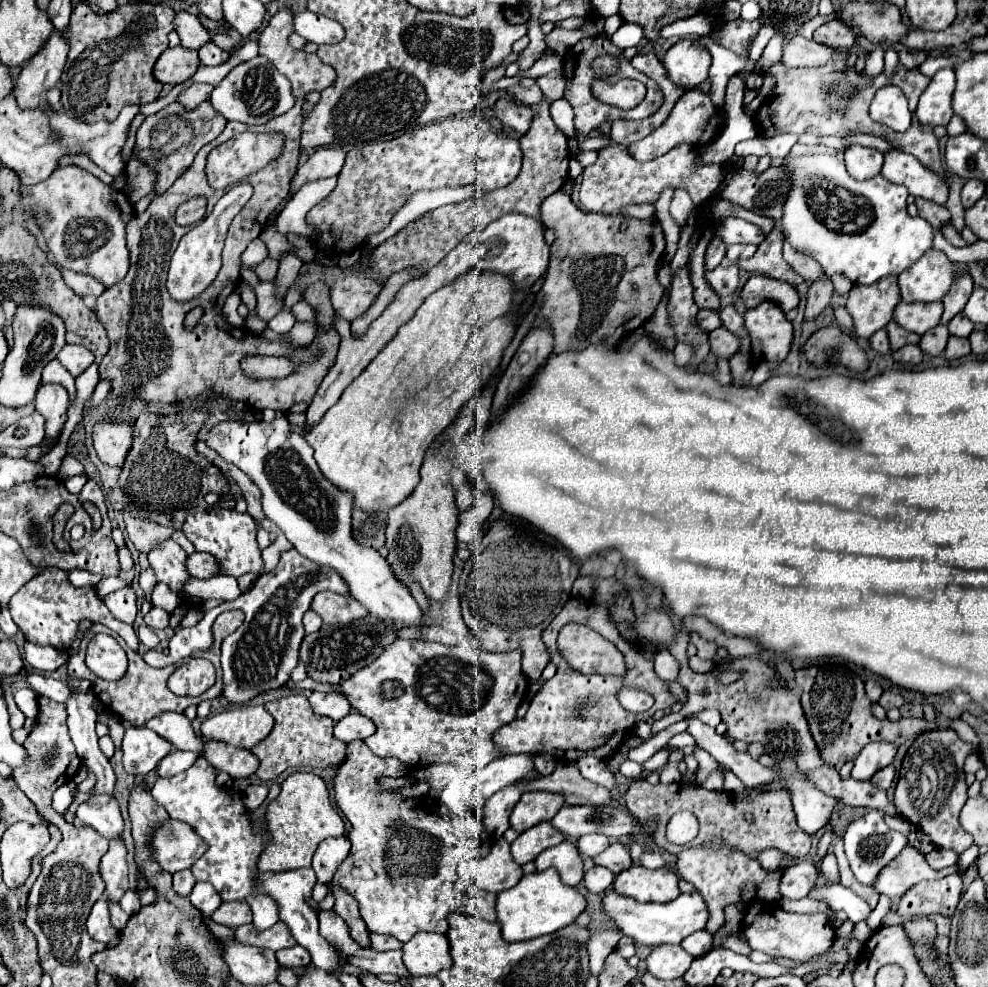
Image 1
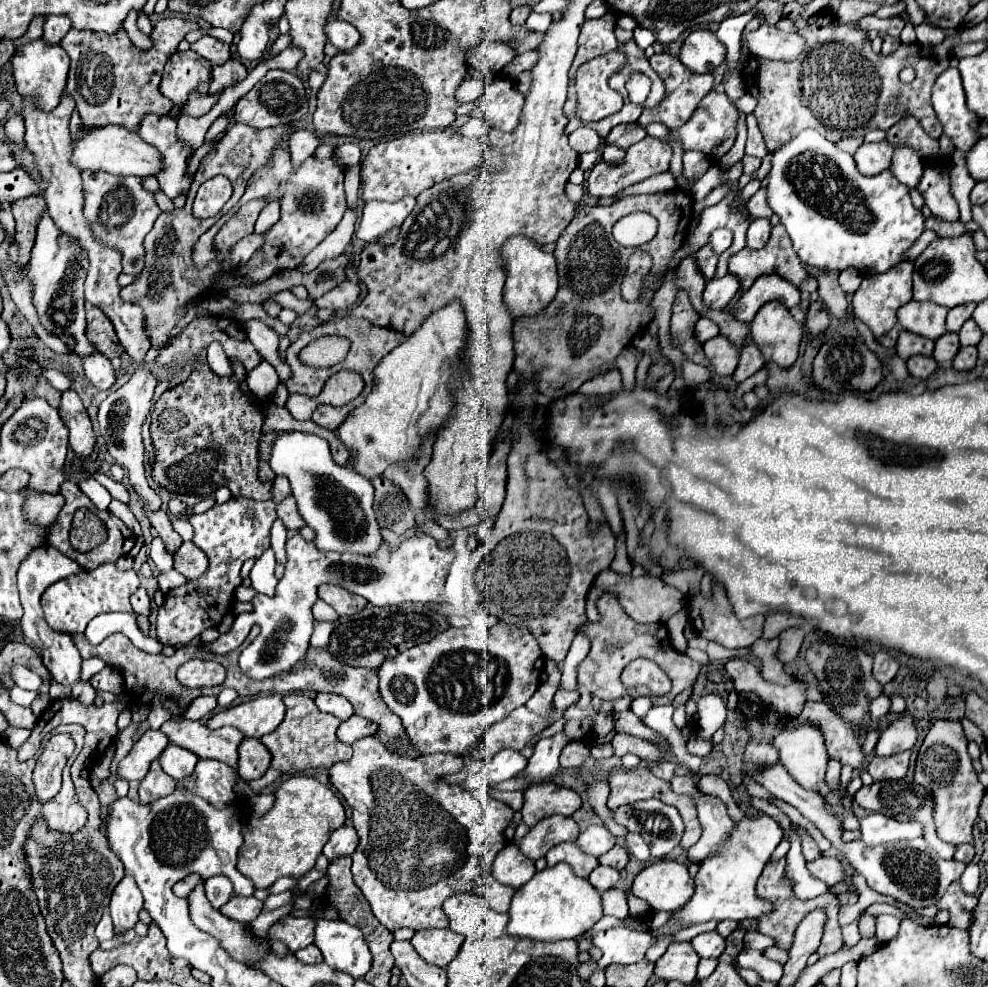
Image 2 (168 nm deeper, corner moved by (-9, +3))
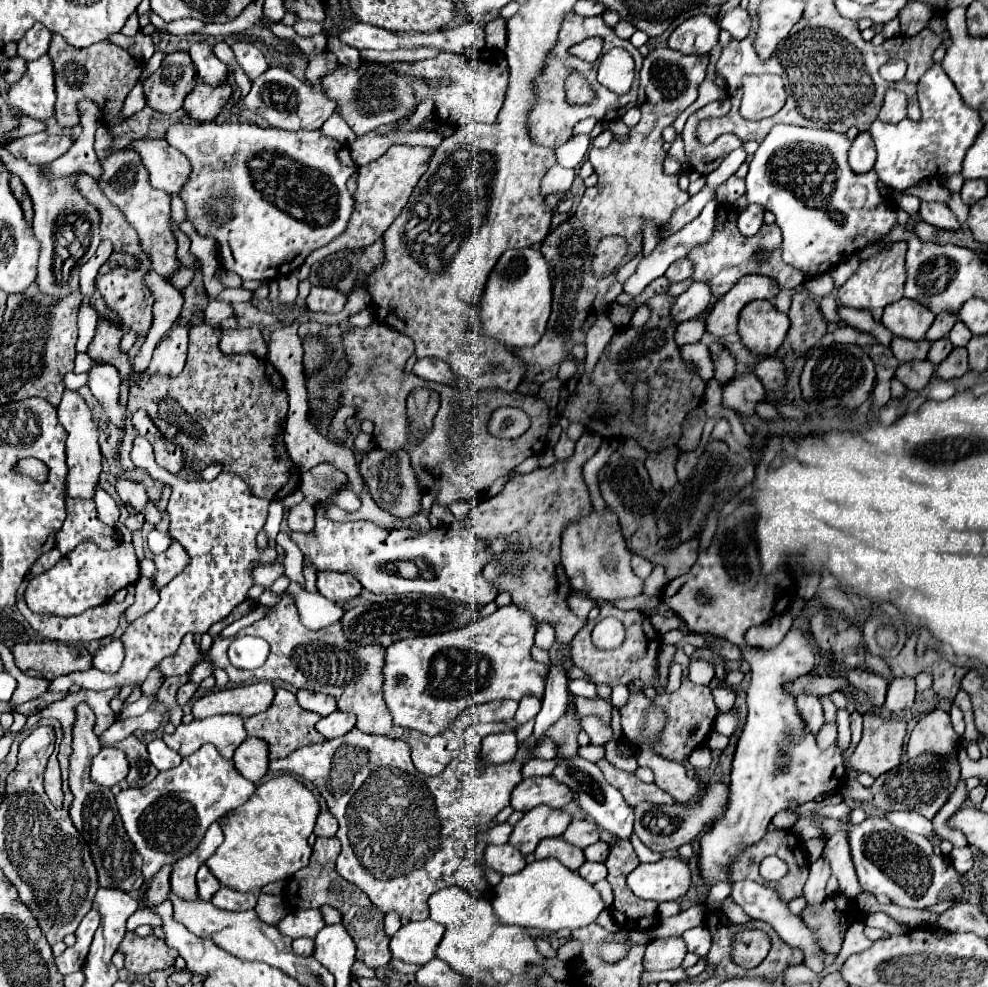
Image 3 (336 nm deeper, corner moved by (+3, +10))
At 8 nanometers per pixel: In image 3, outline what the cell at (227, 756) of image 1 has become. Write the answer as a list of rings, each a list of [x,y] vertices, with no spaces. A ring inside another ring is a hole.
[[[258,737],[244,739],[234,753],[234,765],[242,777],[258,783],[268,769],[268,743]]]

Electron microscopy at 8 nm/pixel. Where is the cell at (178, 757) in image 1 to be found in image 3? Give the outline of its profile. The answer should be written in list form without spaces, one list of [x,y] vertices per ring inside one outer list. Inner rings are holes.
[[[158,737],[148,743],[148,753],[150,753],[150,761],[154,763],[154,767],[158,771],[172,769],[172,767],[180,765],[180,761],[182,761],[182,757],[176,751],[168,749],[168,745],[164,745],[164,741]]]

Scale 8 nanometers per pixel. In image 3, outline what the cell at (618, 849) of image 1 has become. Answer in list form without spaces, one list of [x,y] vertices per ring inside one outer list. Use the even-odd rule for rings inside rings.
[[[598,841],[598,843],[584,849],[586,861],[606,861],[608,853],[610,853],[610,845],[604,843],[604,841]]]

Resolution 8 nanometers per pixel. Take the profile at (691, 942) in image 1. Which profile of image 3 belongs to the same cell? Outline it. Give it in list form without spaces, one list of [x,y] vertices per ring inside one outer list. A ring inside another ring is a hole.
[[[694,927],[694,929],[688,929],[682,939],[686,941],[688,945],[688,951],[696,953],[698,957],[706,955],[710,951],[710,943],[712,943],[712,935],[706,927]]]

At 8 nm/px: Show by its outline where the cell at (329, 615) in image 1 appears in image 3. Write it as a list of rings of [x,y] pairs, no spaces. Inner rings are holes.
[[[334,571],[318,573],[316,587],[318,587],[320,595],[324,595],[326,599],[330,599],[334,603],[346,603],[346,601],[358,597],[362,591],[356,577],[352,577],[348,573],[334,573]]]

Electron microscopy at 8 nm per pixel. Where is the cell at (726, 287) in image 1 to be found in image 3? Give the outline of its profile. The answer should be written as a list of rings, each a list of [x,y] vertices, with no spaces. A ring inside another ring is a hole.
[[[694,281],[690,285],[690,289],[686,289],[682,295],[676,297],[676,301],[672,305],[674,321],[682,323],[682,321],[698,317],[708,307],[710,299],[712,299],[710,285],[704,281]]]

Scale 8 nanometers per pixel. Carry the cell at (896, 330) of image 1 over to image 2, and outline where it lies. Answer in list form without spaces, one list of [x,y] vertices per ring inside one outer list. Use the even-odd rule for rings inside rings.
[[[900,332],[900,338],[896,342],[896,350],[898,350],[898,356],[902,360],[908,360],[912,356],[932,356],[932,350],[934,350],[934,340],[928,340],[928,338],[922,338],[922,336],[916,336],[912,332]]]

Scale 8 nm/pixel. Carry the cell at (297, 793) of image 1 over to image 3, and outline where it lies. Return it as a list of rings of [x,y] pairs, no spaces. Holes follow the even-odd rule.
[[[292,775],[272,777],[270,781],[260,783],[254,795],[244,805],[240,805],[240,809],[232,809],[228,815],[222,817],[224,841],[214,851],[214,855],[206,861],[206,865],[222,885],[232,887],[242,893],[260,891],[264,885],[272,881],[284,881],[292,877],[296,871],[300,871],[304,865],[308,865],[308,859],[312,855],[312,849],[308,847],[308,837],[314,831],[318,815],[320,815],[318,799],[306,785],[302,785]]]

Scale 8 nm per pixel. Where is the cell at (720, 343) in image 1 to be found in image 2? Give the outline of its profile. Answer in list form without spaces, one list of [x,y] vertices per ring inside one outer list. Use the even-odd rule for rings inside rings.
[[[716,336],[714,340],[704,342],[704,354],[718,376],[734,374],[738,366],[738,350],[724,336]]]

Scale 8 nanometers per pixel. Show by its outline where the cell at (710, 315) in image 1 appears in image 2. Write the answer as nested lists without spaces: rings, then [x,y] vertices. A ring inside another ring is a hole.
[[[704,316],[698,320],[694,332],[696,332],[696,340],[700,340],[702,344],[708,342],[708,340],[712,340],[712,338],[716,338],[720,334],[718,326],[710,318],[704,318]]]

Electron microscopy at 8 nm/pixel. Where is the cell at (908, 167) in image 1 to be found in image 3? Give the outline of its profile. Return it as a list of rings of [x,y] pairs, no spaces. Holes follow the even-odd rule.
[[[920,201],[920,211],[918,211],[918,217],[934,227],[940,227],[940,229],[958,229],[960,223],[956,221],[954,213],[948,209],[946,203],[938,203],[938,201]]]

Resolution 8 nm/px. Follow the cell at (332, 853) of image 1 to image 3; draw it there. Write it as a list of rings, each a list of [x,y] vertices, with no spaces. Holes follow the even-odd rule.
[[[328,811],[320,813],[316,827],[314,827],[314,835],[316,837],[336,837],[336,833],[338,833],[338,821]]]

